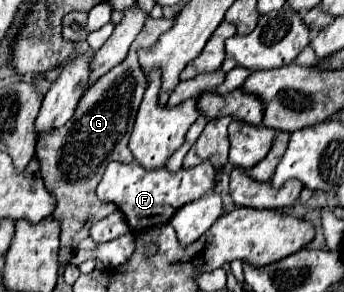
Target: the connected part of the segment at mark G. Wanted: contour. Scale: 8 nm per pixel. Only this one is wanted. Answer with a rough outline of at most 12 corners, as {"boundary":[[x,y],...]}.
{"boundary":[[149,17],[129,55],[37,141],[57,201],[59,261],[117,211],[95,189],[127,141],[147,87],[139,49],[173,19]]}

